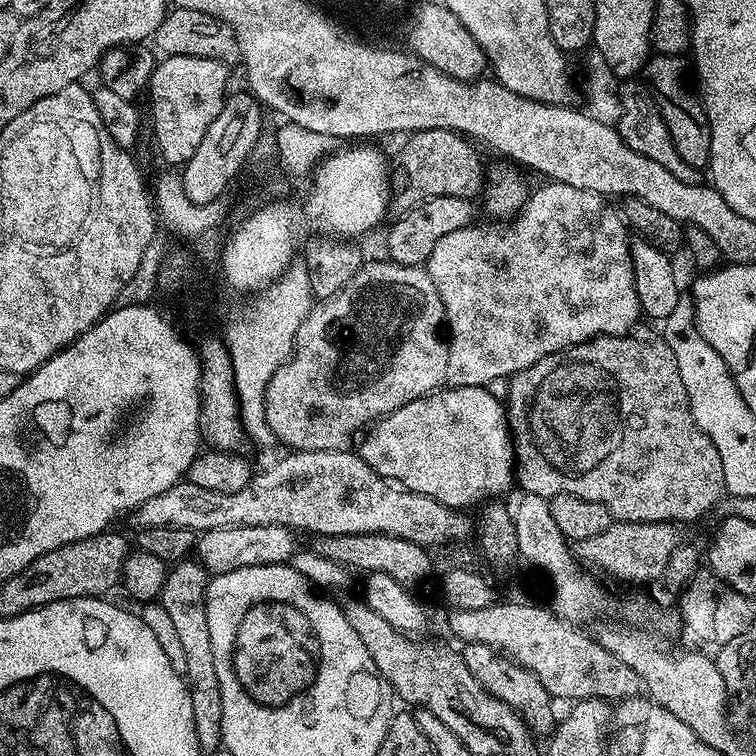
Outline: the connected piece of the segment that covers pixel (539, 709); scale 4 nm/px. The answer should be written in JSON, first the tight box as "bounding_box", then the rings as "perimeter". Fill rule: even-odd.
{"bounding_box":[462,644,558,734],"perimeter":[[[464,644],[462,655],[466,662],[466,670],[470,670],[470,674],[474,674],[476,681],[491,696],[511,706],[533,733],[545,732],[548,734],[555,729],[558,723],[558,715],[556,716],[555,710],[552,709],[554,697],[545,690],[542,682],[538,682],[534,673],[486,644]]]}

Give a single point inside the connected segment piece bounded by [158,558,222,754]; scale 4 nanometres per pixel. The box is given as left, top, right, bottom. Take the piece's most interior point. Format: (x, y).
(183, 595)

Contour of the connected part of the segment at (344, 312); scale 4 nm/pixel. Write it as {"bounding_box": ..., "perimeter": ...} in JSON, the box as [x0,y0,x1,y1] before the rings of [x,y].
{"bounding_box":[265,258,448,452],"perimeter":[[[387,258],[370,259],[364,262],[354,278],[346,283],[344,289],[338,290],[332,297],[326,297],[314,303],[302,323],[296,341],[296,349],[290,362],[277,371],[268,386],[265,410],[267,421],[275,434],[275,439],[281,444],[289,444],[289,449],[297,452],[313,452],[314,450],[344,450],[349,447],[348,439],[361,430],[367,429],[373,422],[388,416],[394,410],[406,406],[406,402],[414,402],[418,398],[428,396],[437,391],[446,381],[446,358],[448,357],[448,342],[442,329],[445,327],[444,307],[442,298],[438,298],[438,290],[423,267],[402,266],[394,264]]]}

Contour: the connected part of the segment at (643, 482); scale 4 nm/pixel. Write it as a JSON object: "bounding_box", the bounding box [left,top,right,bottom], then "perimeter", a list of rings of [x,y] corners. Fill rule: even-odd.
{"bounding_box":[506,335,725,526],"perimeter":[[[636,335],[595,336],[592,340],[538,358],[534,366],[526,366],[526,370],[516,373],[509,379],[506,415],[508,431],[512,434],[514,480],[518,488],[520,484],[521,493],[540,495],[545,498],[558,494],[572,494],[574,498],[601,504],[616,522],[681,526],[680,524],[688,524],[691,520],[702,519],[720,499],[721,501],[725,499],[722,458],[718,458],[718,450],[714,450],[714,442],[710,442],[710,438],[694,422],[694,414],[690,410],[690,398],[686,394],[686,386],[682,386],[682,374],[678,374],[678,362],[674,362],[674,354],[668,343],[664,341],[663,335]]]}

